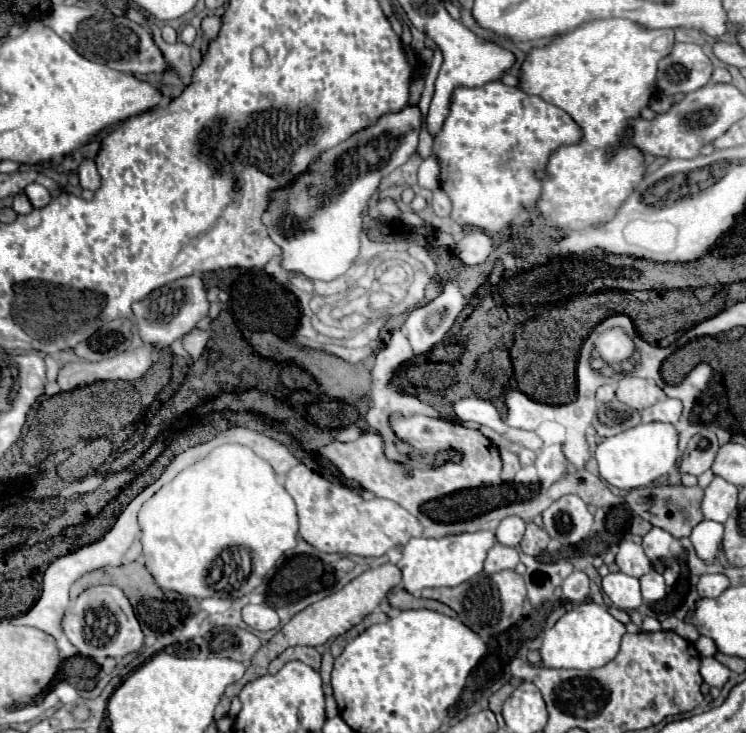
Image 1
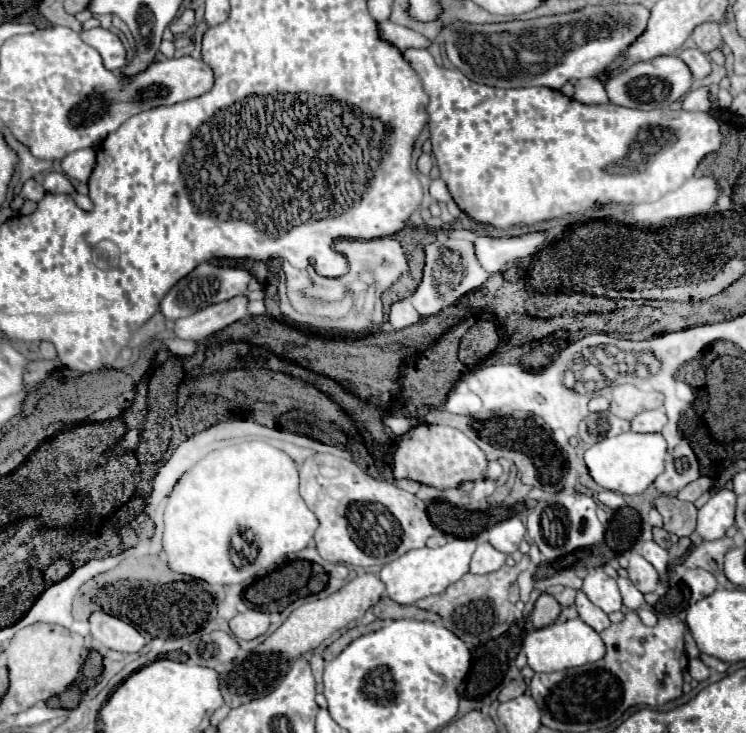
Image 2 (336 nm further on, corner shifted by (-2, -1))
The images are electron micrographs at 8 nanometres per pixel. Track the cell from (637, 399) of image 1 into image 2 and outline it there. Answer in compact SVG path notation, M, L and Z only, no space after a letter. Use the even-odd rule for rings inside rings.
M625 383L613 389L611 397L611 413L621 419L633 419L641 411L657 409L663 403L663 395L657 391L639 391L637 387Z

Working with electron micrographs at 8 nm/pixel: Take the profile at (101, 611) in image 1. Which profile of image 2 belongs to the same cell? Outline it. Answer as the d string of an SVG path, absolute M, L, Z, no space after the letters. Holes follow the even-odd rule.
M95 611L89 619L89 625L91 625L91 635L109 649L121 653L137 653L145 645L145 639L139 635L137 629L103 611Z

